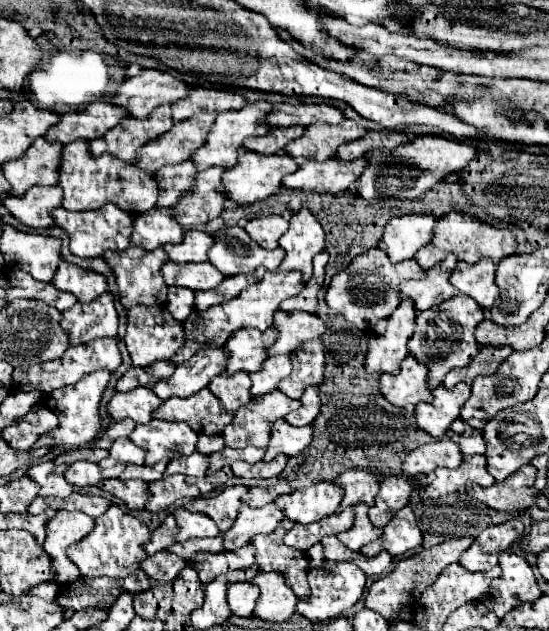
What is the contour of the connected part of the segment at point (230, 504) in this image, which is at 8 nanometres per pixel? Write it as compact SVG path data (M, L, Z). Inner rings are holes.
M245 485L227 487L225 491L221 491L221 493L215 495L215 497L209 497L209 499L207 499L207 497L199 497L199 499L187 501L187 503L183 505L183 509L193 511L193 513L203 513L203 515L211 517L211 519L217 523L219 531L225 533L225 531L233 525L233 521L235 521L235 517L237 517L237 509L239 509L239 505L243 503L243 501L241 501L241 495L243 495L245 491L247 491Z

